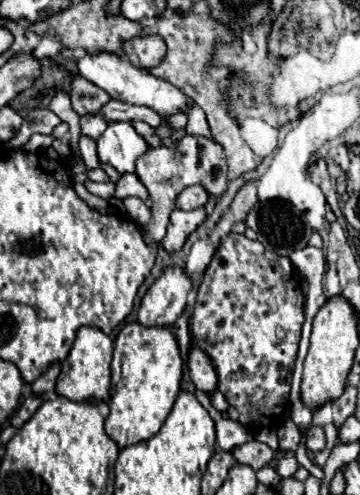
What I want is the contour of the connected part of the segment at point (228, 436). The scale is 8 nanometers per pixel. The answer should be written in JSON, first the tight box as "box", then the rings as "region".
{"box":[195,390,254,452],"region":[[[197,390],[195,392],[197,400],[206,408],[209,412],[212,420],[216,422],[216,444],[220,450],[224,452],[232,452],[234,448],[250,442],[254,436],[250,434],[250,430],[246,426],[242,426],[240,422],[236,420],[226,420],[222,418],[221,412],[217,411],[211,404],[209,395]]]}

